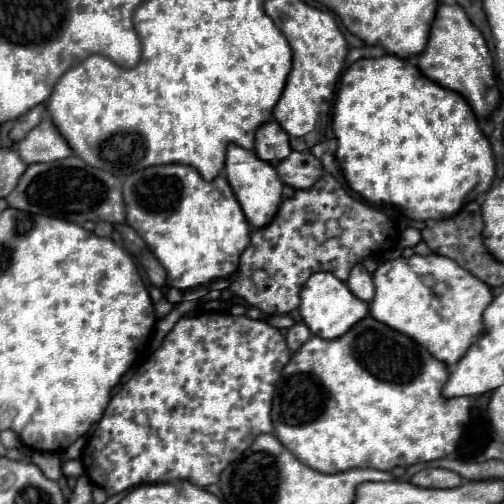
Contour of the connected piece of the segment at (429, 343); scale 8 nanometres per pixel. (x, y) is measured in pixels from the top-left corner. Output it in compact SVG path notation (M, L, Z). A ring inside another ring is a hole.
M430 253L426 257L398 257L378 265L374 271L376 295L370 313L376 321L412 337L448 367L456 365L468 347L486 333L482 313L492 301L492 291L456 261Z

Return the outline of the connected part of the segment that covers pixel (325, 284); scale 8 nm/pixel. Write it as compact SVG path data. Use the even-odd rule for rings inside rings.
M314 273L306 285L302 287L302 303L300 303L300 315L304 323L310 327L310 331L316 337L322 339L336 339L342 337L352 325L356 325L362 317L368 315L368 303L354 297L344 281L336 279L332 273Z

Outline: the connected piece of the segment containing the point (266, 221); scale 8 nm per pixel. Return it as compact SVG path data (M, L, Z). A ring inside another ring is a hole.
M228 145L226 175L228 175L228 183L248 219L248 223L256 229L270 225L270 221L274 219L274 213L278 213L278 207L282 203L282 189L284 189L276 169L270 163L258 159L258 155L254 151L242 149L238 145Z

